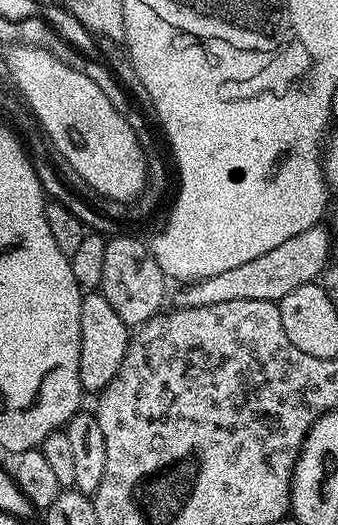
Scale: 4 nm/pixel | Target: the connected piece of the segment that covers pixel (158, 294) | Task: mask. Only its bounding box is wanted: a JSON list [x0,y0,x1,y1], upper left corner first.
[98,236,166,326]

